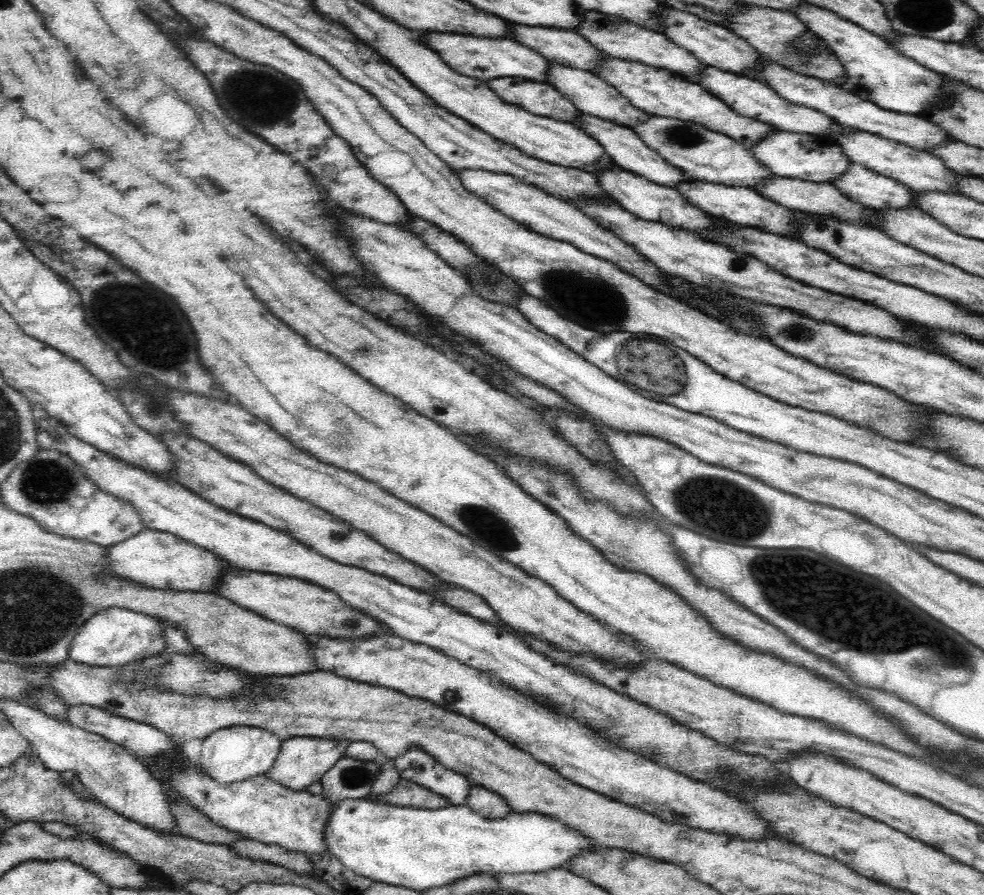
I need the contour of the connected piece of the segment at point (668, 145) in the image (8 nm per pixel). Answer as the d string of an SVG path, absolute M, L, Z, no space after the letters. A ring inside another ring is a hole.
M655 116L636 128L638 137L655 152L660 153L668 163L682 169L692 180L729 186L730 188L749 188L758 190L764 182L772 180L773 172L754 157L750 149L734 142L730 137L712 132L699 124L684 122L676 118Z

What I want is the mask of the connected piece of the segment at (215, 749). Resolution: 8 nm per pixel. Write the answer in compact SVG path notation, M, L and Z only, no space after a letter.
M233 726L223 728L204 738L198 760L198 769L218 786L228 786L262 776L272 768L280 745L283 743L274 733L261 728Z

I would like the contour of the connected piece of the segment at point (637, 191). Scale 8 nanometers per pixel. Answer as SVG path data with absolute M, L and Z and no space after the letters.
M621 167L600 172L597 178L600 187L612 196L626 212L633 214L636 218L646 222L661 222L670 228L679 228L684 232L695 234L710 244L720 244L726 247L726 243L720 239L720 236L730 226L730 223L726 219L709 215L708 212L704 212L704 209L696 207L692 201L686 200L678 189L658 186Z

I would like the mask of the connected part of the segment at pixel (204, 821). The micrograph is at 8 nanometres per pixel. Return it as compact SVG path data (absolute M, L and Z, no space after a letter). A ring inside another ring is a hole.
M188 802L171 803L170 813L176 817L175 832L198 842L232 847L232 844L247 839L240 833L216 824L216 821L212 821L208 815L200 809L190 806Z

